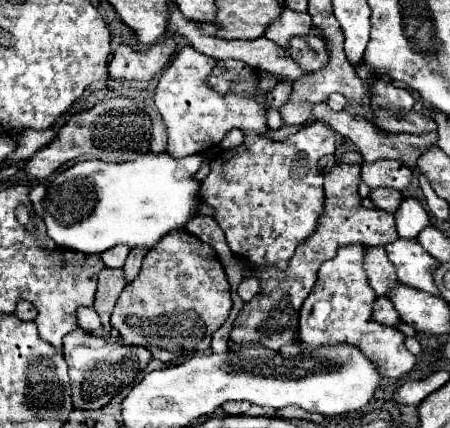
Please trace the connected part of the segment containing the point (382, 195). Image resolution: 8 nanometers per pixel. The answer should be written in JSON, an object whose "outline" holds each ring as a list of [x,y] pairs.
{"outline":[[[379,187],[379,189],[373,189],[369,193],[369,199],[373,201],[375,209],[381,209],[381,211],[387,211],[387,213],[395,213],[403,195],[399,191],[393,191],[389,187]]]}

